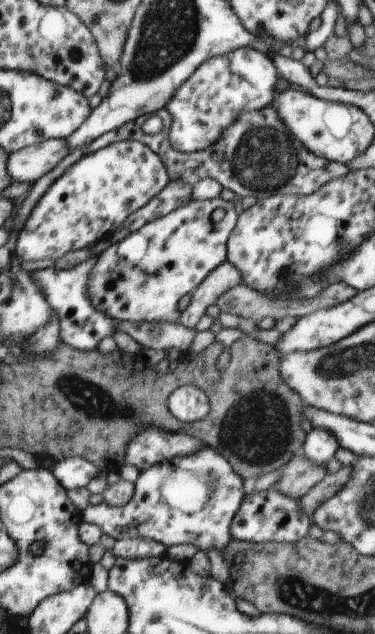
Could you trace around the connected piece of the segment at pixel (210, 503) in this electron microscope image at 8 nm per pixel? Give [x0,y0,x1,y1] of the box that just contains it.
[83,446,244,554]

